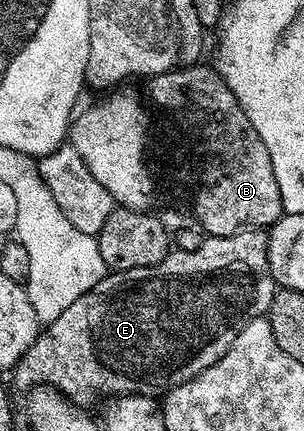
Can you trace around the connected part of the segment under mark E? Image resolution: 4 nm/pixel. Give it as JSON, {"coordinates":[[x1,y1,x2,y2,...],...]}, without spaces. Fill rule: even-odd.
{"coordinates":[[245,230,233,236,208,236,198,250,169,251,162,262,138,270,109,271,82,298,70,302,50,322,16,363,16,384,23,390,47,386,59,390,81,409,99,396,159,397,202,370,210,370,230,350,234,338,252,320,259,320,272,304,278,285,268,269,268,234]]}

